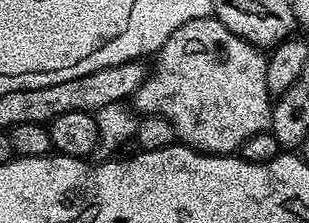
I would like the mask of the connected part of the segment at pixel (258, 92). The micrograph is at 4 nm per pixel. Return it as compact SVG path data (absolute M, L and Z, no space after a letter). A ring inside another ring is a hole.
M214 16L189 20L189 24L181 24L181 28L177 28L177 32L173 32L154 55L147 79L141 88L137 88L133 103L140 115L156 114L169 120L182 145L200 150L202 154L235 154L242 151L249 136L271 129L273 95L267 83L267 59L268 55L260 47L229 32L229 28Z

